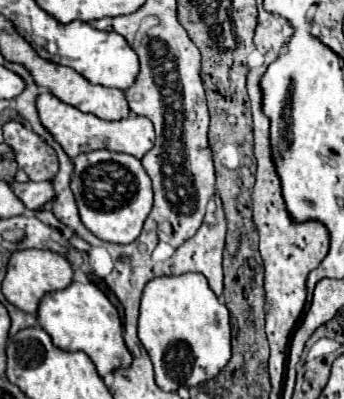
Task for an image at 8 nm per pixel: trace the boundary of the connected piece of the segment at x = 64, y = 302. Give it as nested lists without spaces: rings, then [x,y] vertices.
[[[72,281],[62,291],[46,293],[38,305],[38,323],[52,337],[52,343],[62,351],[84,351],[100,377],[112,373],[114,369],[128,367],[132,361],[130,351],[124,345],[122,323],[116,307],[94,283]]]

